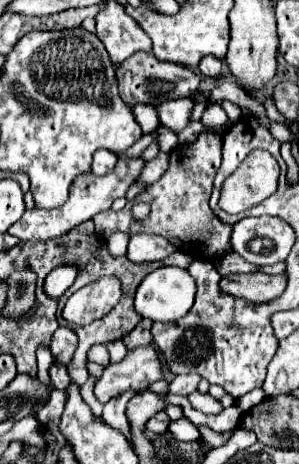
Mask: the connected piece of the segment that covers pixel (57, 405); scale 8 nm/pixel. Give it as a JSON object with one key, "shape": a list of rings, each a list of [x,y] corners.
{"shape":[[[54,389],[48,403],[38,412],[37,419],[49,430],[56,429],[60,423],[65,403],[65,391]]]}

